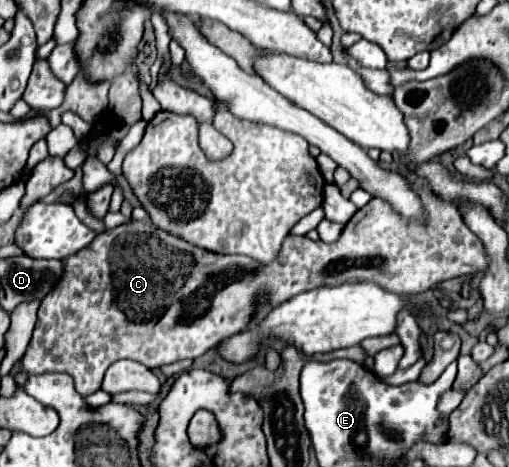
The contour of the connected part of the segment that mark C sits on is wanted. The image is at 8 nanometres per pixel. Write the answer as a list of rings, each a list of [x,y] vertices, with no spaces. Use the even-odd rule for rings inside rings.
[[[416,182],[412,186],[420,188],[420,198],[430,216],[428,226],[408,224],[390,208],[388,202],[372,198],[352,216],[340,238],[334,242],[344,244],[344,252],[336,252],[334,244],[312,242],[306,236],[288,236],[280,256],[268,266],[258,264],[248,256],[222,256],[222,262],[188,262],[188,244],[158,228],[152,228],[148,222],[134,220],[130,224],[106,230],[98,234],[86,250],[80,250],[64,260],[64,276],[38,308],[36,328],[20,368],[26,374],[66,372],[74,378],[76,392],[88,396],[102,386],[104,372],[116,360],[130,358],[148,368],[160,368],[164,364],[184,358],[194,360],[206,354],[222,340],[246,328],[254,312],[254,298],[260,292],[270,294],[272,306],[316,286],[338,286],[354,280],[376,280],[390,292],[418,294],[448,278],[486,272],[490,266],[488,252],[484,252],[482,240],[464,224],[456,208],[444,200],[438,200],[428,188],[422,188]]]

